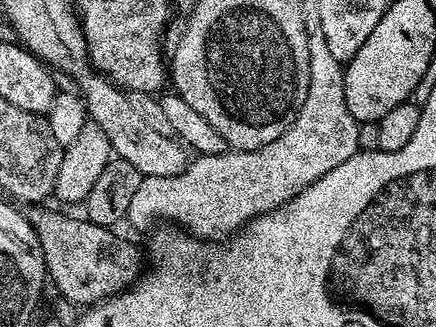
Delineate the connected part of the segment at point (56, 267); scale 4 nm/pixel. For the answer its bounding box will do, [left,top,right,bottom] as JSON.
[26,205,141,309]

